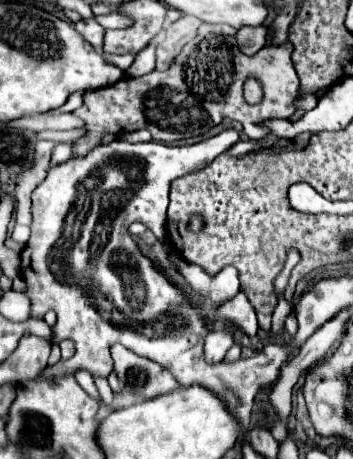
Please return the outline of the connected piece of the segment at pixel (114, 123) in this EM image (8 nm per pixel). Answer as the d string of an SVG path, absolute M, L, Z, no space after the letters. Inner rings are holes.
M268 26L266 46L254 56L240 52L234 36L208 34L196 36L188 42L166 72L152 70L144 76L122 78L112 86L88 90L84 104L74 110L74 116L84 120L86 136L74 140L74 154L86 156L90 148L102 144L106 134L122 134L146 128L158 142L178 142L204 134L210 126L220 124L222 118L238 120L250 140L260 140L266 130L256 128L256 122L268 118L290 118L296 110L294 98L298 96L298 74L292 66L292 44L272 44L274 30ZM248 76L262 82L264 100L250 106L242 96L242 84Z

